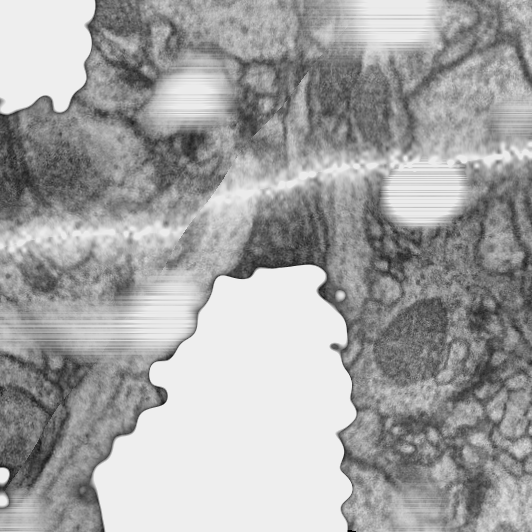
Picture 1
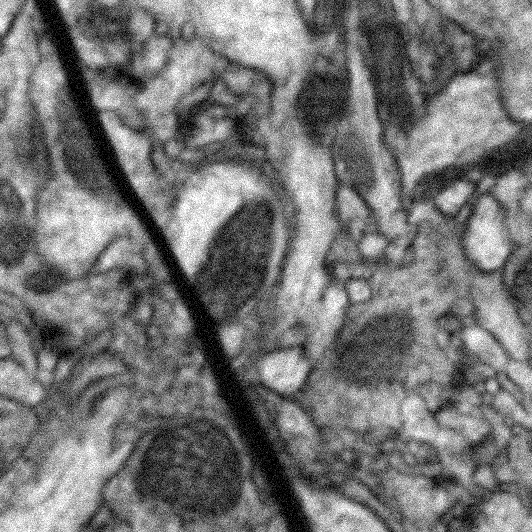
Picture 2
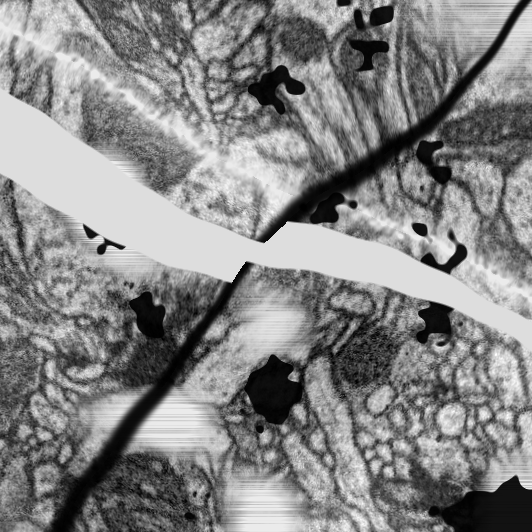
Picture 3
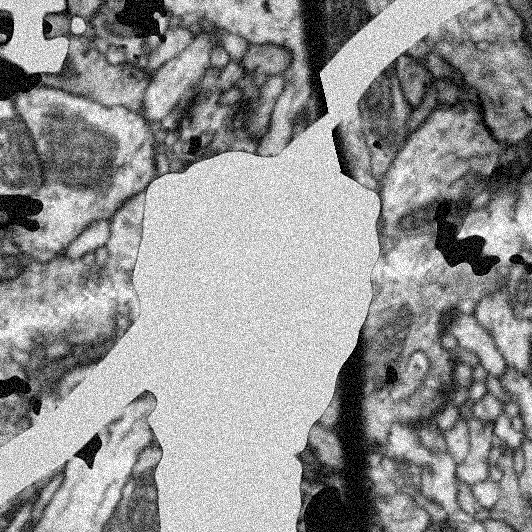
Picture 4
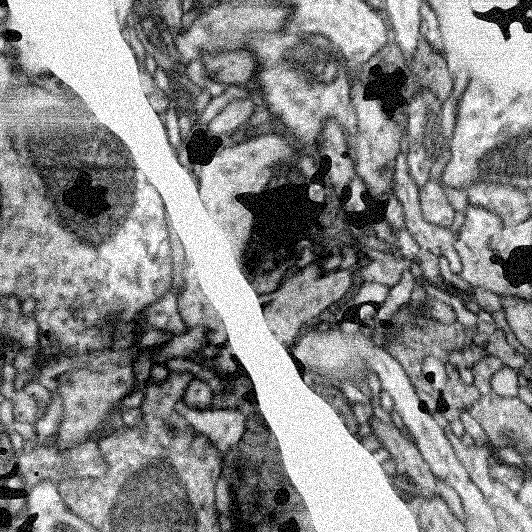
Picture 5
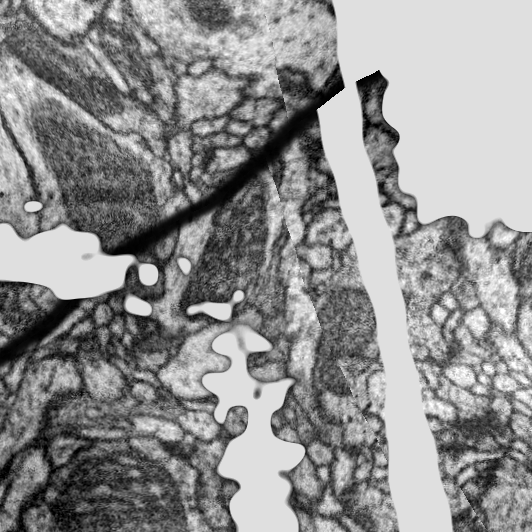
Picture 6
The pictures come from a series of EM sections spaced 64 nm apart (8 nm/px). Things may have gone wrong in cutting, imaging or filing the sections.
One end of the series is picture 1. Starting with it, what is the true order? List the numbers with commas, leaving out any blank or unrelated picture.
1, 4, 2, 6, 3, 5

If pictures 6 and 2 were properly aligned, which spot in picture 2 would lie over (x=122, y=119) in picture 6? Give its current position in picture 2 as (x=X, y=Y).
(x=100, y=100)

